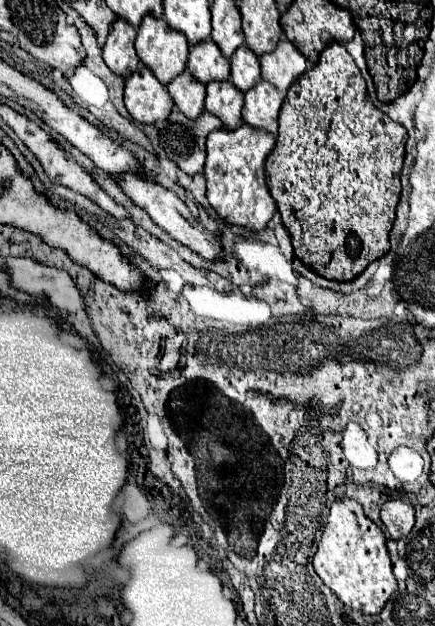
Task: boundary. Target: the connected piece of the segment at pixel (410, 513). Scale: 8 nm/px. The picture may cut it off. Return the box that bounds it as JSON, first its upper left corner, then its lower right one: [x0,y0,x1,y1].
[380,499,416,541]

